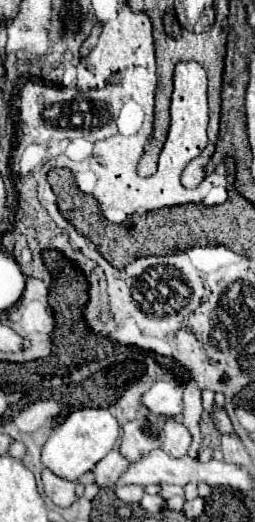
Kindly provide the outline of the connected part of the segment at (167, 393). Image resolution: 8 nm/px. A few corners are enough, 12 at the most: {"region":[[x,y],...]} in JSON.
{"region":[[158,381],[144,405],[164,417],[182,415],[182,385]]}

